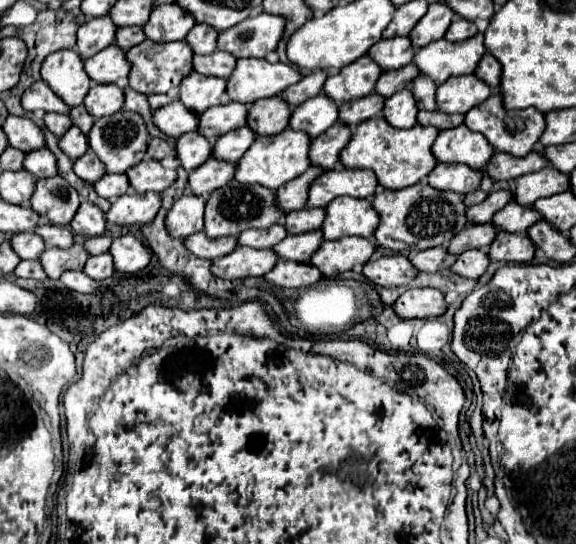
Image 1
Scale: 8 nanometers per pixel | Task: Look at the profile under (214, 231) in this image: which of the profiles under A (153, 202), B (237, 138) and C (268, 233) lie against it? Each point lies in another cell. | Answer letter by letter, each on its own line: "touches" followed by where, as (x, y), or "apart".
A: apart
B: apart
C: touches (258, 227)

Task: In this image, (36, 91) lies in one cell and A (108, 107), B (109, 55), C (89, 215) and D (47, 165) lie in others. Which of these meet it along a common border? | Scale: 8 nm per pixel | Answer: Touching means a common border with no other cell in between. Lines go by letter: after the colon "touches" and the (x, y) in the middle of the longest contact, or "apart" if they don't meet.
A: apart
B: apart
C: apart
D: apart

